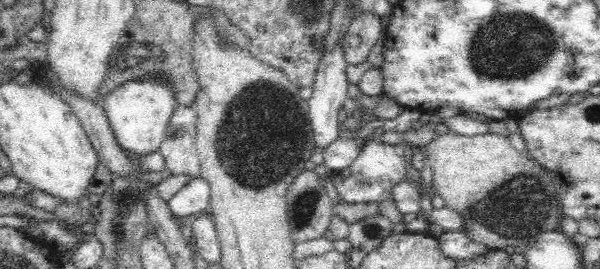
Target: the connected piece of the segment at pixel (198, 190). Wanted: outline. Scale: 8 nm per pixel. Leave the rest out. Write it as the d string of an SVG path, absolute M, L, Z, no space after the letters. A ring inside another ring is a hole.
M192 177L182 190L167 200L167 205L174 215L191 219L193 214L207 210L209 198L208 181L202 177Z

